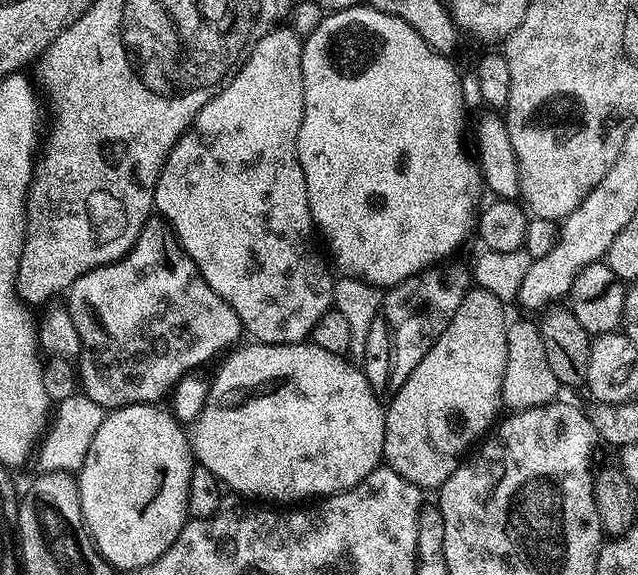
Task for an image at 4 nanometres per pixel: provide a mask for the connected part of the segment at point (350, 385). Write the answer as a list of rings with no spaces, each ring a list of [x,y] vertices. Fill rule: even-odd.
[[[247,342],[236,347],[226,357],[227,361],[215,372],[215,377],[210,377],[207,389],[207,401],[201,414],[193,421],[189,439],[194,459],[204,464],[213,474],[217,474],[219,483],[240,492],[243,496],[256,496],[259,502],[274,502],[279,506],[287,506],[292,502],[307,502],[312,498],[326,498],[336,496],[338,492],[347,492],[355,488],[375,468],[380,467],[383,460],[383,443],[385,442],[385,404],[381,397],[369,386],[367,375],[362,367],[350,364],[350,359],[329,354],[329,350],[321,350],[321,346],[310,342],[301,344],[260,344]]]

